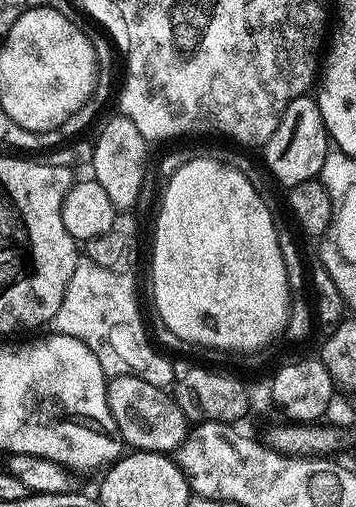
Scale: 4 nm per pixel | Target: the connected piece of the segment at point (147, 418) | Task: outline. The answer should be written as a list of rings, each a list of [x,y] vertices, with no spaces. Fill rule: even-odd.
[[[116,376],[107,381],[106,395],[112,420],[116,420],[118,437],[127,447],[166,454],[177,451],[178,445],[186,439],[187,416],[163,387],[148,384],[148,380],[136,376]]]

